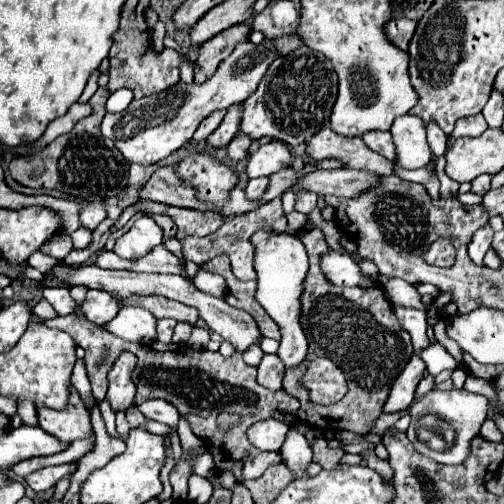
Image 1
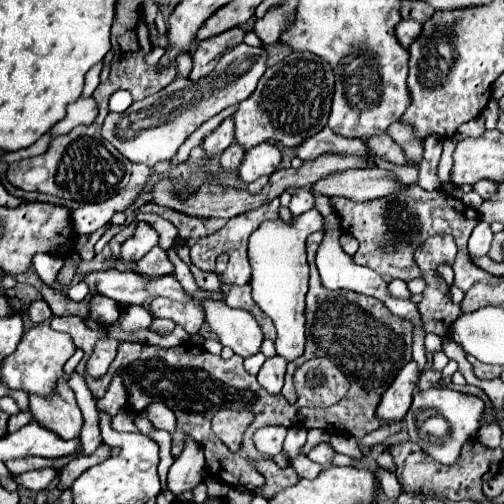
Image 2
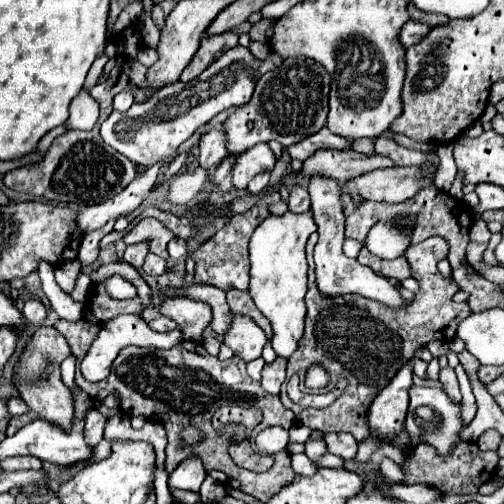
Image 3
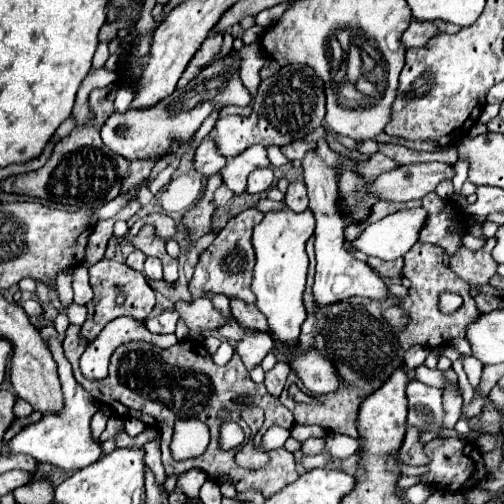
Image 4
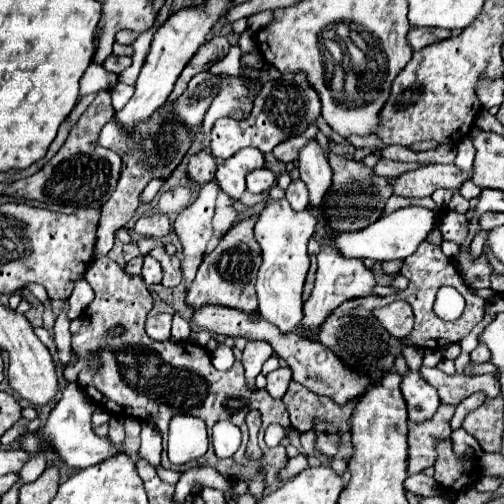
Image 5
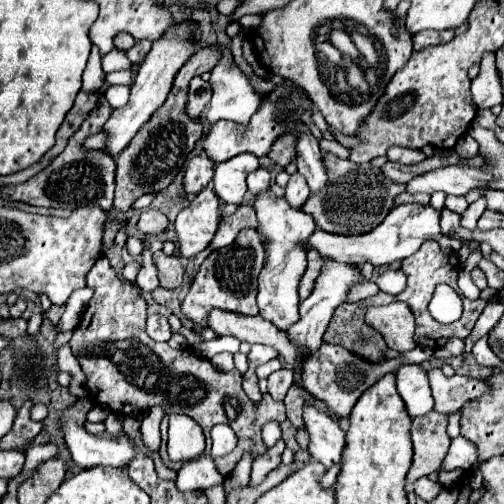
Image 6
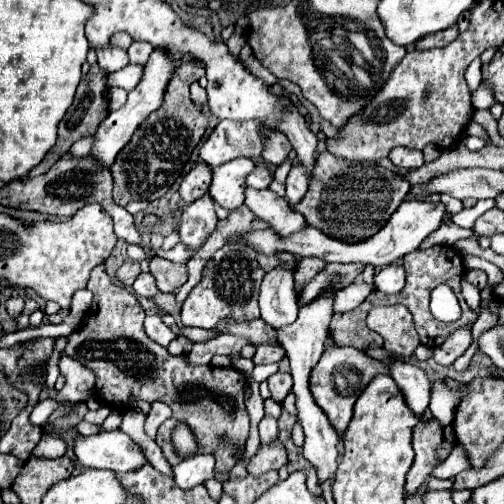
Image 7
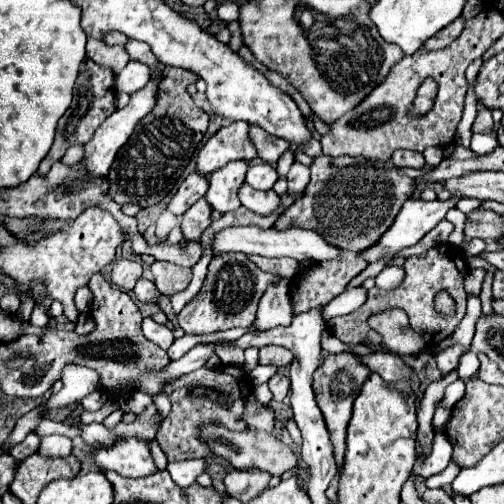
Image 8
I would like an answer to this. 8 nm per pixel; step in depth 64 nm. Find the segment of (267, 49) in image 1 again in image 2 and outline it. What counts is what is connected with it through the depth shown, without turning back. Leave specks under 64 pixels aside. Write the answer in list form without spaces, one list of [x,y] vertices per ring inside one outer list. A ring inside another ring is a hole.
[[[238,44],[220,58],[212,74],[200,78],[198,82],[178,76],[164,90],[140,102],[132,102],[126,112],[122,114],[110,112],[104,120],[102,136],[130,162],[140,162],[152,168],[160,160],[172,160],[178,148],[184,144],[184,140],[208,118],[212,118],[214,114],[218,114],[228,106],[246,100],[256,90],[256,84],[264,72],[266,72],[266,48]]]

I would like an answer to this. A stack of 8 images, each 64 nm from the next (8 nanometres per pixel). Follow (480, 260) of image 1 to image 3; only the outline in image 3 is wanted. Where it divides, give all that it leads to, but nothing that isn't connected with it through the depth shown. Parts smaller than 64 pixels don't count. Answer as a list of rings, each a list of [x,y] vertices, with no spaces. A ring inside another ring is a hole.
[[[482,218],[474,220],[474,224],[472,224],[472,228],[470,228],[470,242],[476,242],[476,244],[488,244],[490,236],[492,236],[492,234],[490,234],[486,222],[484,222]]]

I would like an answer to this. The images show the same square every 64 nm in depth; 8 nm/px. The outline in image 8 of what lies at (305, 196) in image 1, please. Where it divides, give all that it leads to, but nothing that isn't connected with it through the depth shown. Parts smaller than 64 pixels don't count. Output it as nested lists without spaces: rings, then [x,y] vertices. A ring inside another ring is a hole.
[[[294,162],[288,172],[288,194],[296,196],[296,198],[302,196],[308,182],[310,182],[310,168],[300,162]]]

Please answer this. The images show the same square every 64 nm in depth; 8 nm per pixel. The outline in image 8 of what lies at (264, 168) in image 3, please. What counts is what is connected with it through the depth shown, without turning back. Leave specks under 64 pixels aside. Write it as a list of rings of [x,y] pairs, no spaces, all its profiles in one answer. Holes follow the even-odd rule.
[[[234,160],[228,166],[212,172],[212,176],[208,176],[210,186],[206,192],[206,200],[214,210],[220,212],[230,212],[240,208],[240,198],[238,198],[238,190],[244,184],[244,176],[248,172],[248,162],[244,160]]]

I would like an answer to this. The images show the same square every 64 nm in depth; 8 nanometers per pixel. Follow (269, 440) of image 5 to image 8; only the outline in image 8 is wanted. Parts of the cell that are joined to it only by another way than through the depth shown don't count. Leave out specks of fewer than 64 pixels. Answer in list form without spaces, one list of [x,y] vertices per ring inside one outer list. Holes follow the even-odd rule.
[[[246,404],[244,420],[250,428],[256,428],[256,430],[262,430],[262,432],[268,432],[268,434],[274,430],[274,412],[266,406],[254,408],[252,404]]]

